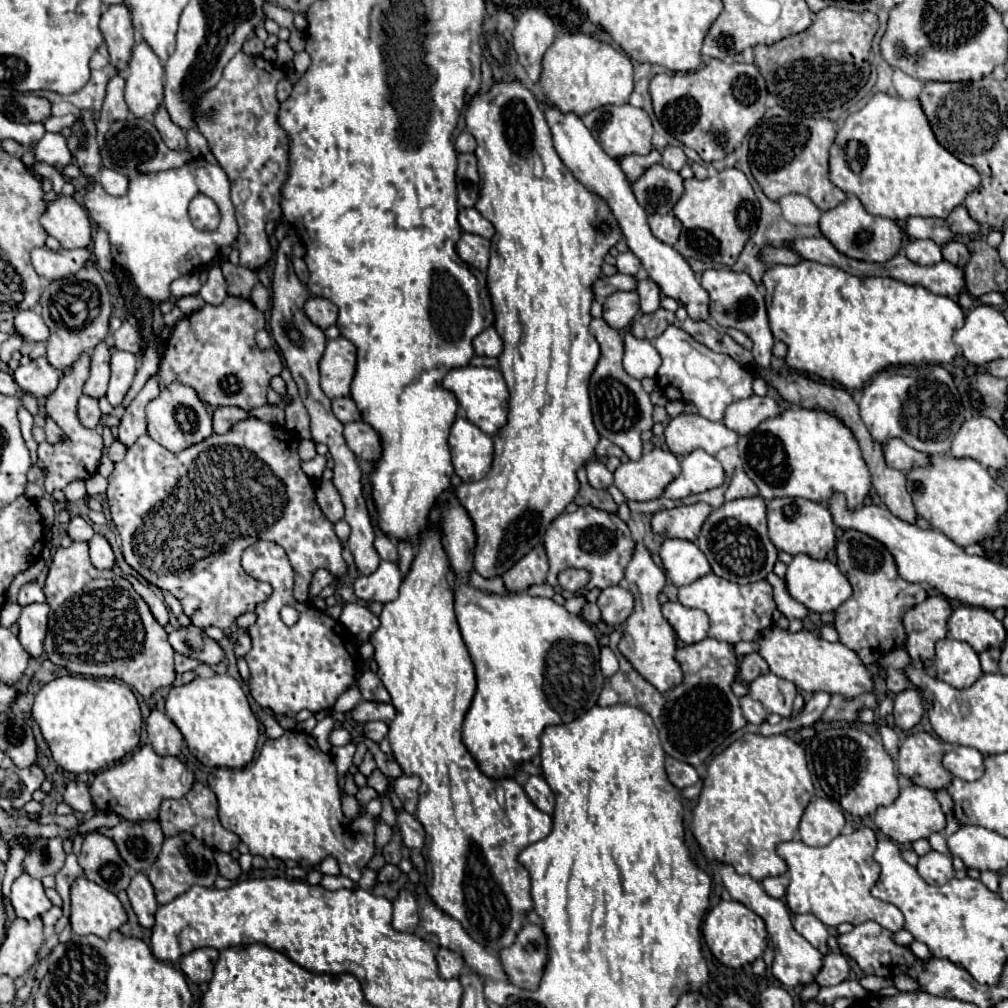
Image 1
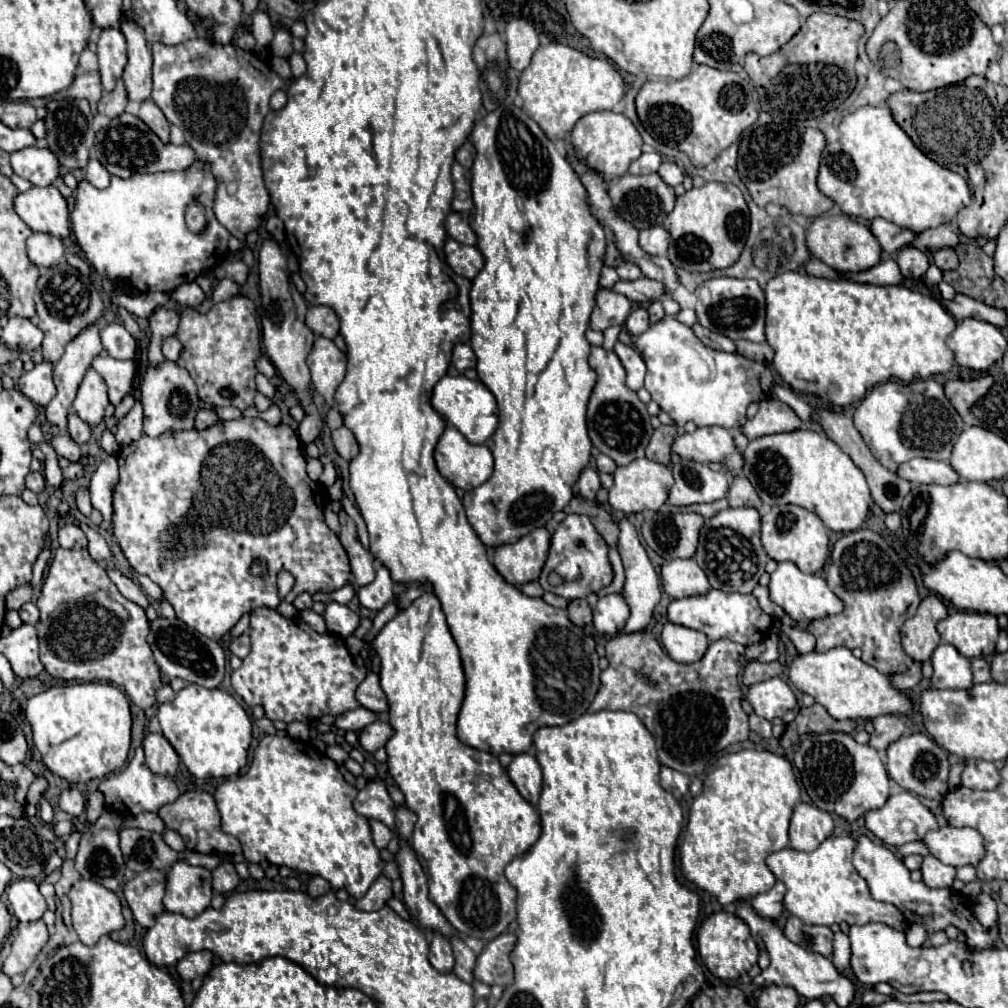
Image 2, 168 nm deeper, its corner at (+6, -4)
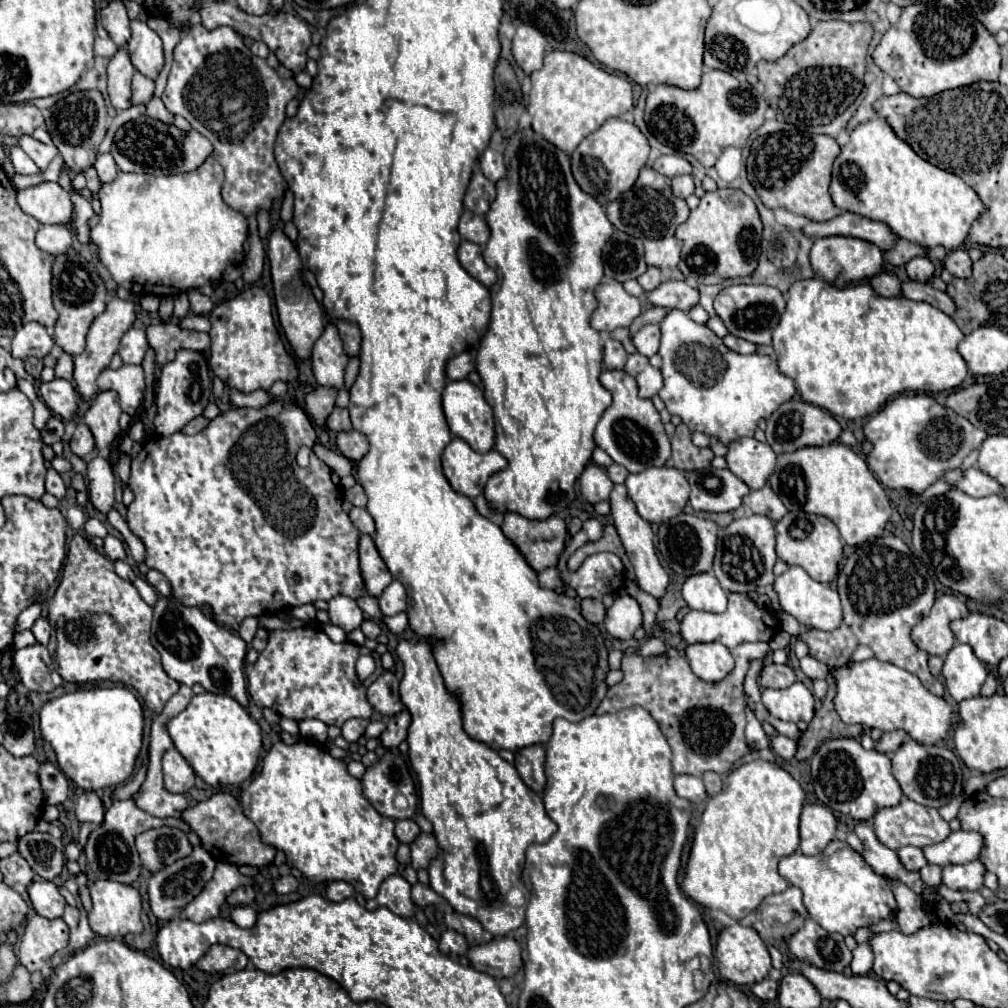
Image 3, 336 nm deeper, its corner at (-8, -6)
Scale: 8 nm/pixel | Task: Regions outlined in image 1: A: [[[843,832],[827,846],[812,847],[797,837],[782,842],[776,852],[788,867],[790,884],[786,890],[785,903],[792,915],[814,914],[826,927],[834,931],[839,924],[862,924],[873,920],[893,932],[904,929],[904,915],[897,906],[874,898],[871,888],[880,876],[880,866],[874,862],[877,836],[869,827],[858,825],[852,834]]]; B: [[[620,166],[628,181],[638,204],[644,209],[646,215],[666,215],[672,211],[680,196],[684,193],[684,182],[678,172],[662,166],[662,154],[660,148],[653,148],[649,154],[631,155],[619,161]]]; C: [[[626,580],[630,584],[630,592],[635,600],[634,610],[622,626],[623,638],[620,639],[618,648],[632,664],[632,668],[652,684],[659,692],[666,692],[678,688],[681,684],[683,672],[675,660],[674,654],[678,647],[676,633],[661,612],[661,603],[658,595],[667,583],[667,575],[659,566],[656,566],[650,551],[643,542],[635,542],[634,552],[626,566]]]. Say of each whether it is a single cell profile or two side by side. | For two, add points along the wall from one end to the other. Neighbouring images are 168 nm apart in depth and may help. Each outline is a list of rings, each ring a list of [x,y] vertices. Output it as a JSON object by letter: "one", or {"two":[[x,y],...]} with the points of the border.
{"A":"one","B":{"two":[[661,163],[650,165],[636,179],[630,182]]},"C":"one"}

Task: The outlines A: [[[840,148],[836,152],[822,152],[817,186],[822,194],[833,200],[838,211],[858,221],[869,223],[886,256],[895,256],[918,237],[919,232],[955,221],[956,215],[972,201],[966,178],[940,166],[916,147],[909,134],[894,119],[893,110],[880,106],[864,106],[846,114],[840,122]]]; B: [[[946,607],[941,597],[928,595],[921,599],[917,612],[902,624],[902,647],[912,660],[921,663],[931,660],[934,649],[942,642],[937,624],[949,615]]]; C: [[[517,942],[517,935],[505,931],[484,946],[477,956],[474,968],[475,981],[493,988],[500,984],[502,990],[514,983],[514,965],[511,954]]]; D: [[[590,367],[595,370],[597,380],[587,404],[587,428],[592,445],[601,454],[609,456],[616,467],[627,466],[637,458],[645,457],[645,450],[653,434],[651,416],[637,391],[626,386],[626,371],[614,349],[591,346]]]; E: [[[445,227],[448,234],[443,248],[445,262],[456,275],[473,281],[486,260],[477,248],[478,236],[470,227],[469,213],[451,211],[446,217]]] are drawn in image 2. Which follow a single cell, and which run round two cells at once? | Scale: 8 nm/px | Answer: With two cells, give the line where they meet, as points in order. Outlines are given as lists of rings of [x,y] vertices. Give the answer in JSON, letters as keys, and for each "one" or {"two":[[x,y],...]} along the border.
{"A":{"two":[[869,223],[875,217],[882,217],[918,233]]},"B":"one","C":"one","D":"one","E":{"two":[[448,237],[452,237],[461,243],[476,245]]}}

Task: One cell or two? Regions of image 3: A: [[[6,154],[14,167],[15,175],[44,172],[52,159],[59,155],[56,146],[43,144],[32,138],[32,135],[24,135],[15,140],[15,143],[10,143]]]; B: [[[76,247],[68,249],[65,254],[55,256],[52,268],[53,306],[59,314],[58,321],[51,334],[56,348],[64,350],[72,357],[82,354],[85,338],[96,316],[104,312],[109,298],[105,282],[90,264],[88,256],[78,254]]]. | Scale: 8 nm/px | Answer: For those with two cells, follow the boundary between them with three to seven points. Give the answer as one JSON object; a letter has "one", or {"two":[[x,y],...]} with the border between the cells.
{"A":{"two":[[15,143],[28,156],[39,170]]},"B":"one"}

